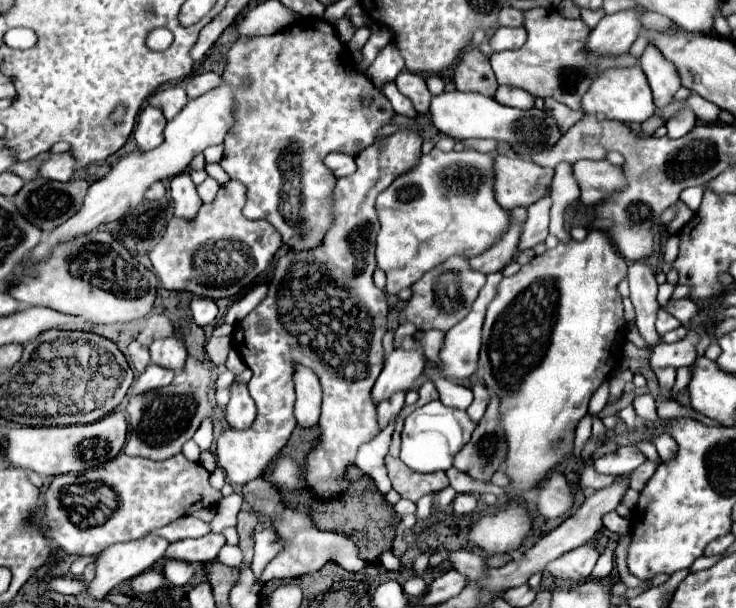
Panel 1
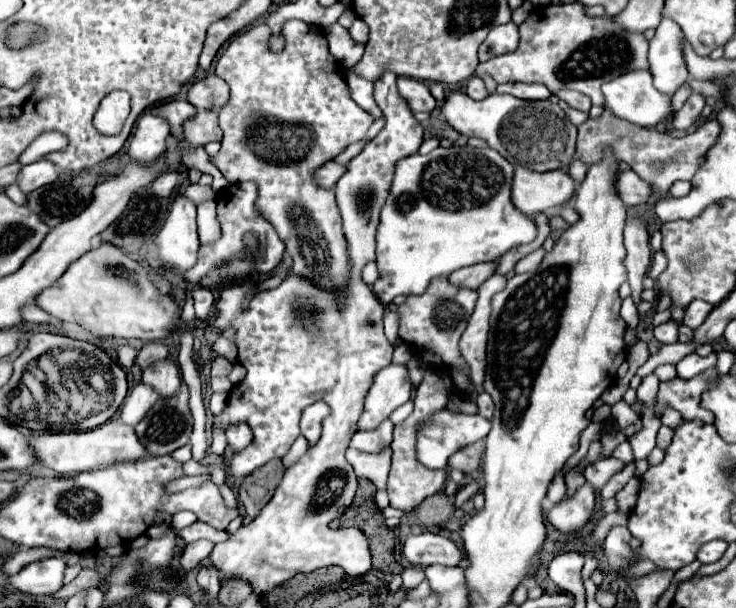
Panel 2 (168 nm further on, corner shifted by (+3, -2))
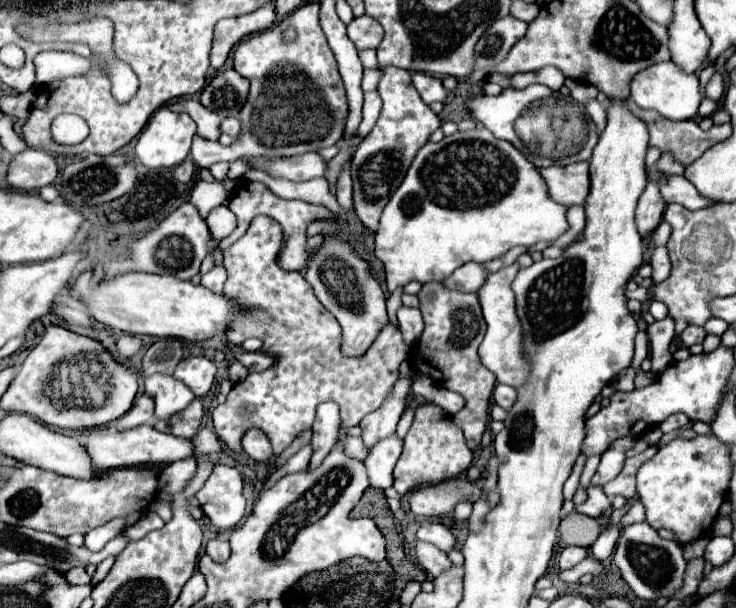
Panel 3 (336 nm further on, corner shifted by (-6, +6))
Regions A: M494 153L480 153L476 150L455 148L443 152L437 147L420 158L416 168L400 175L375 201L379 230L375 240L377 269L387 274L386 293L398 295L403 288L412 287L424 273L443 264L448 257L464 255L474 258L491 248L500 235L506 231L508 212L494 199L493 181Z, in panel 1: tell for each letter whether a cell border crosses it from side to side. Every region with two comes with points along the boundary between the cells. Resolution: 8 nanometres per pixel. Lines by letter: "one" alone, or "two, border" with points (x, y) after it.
A: one

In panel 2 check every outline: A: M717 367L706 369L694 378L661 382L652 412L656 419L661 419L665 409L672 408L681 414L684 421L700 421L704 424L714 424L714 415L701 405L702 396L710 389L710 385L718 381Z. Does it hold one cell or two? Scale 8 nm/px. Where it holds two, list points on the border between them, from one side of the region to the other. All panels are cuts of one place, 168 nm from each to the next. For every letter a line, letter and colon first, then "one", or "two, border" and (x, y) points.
A: one

